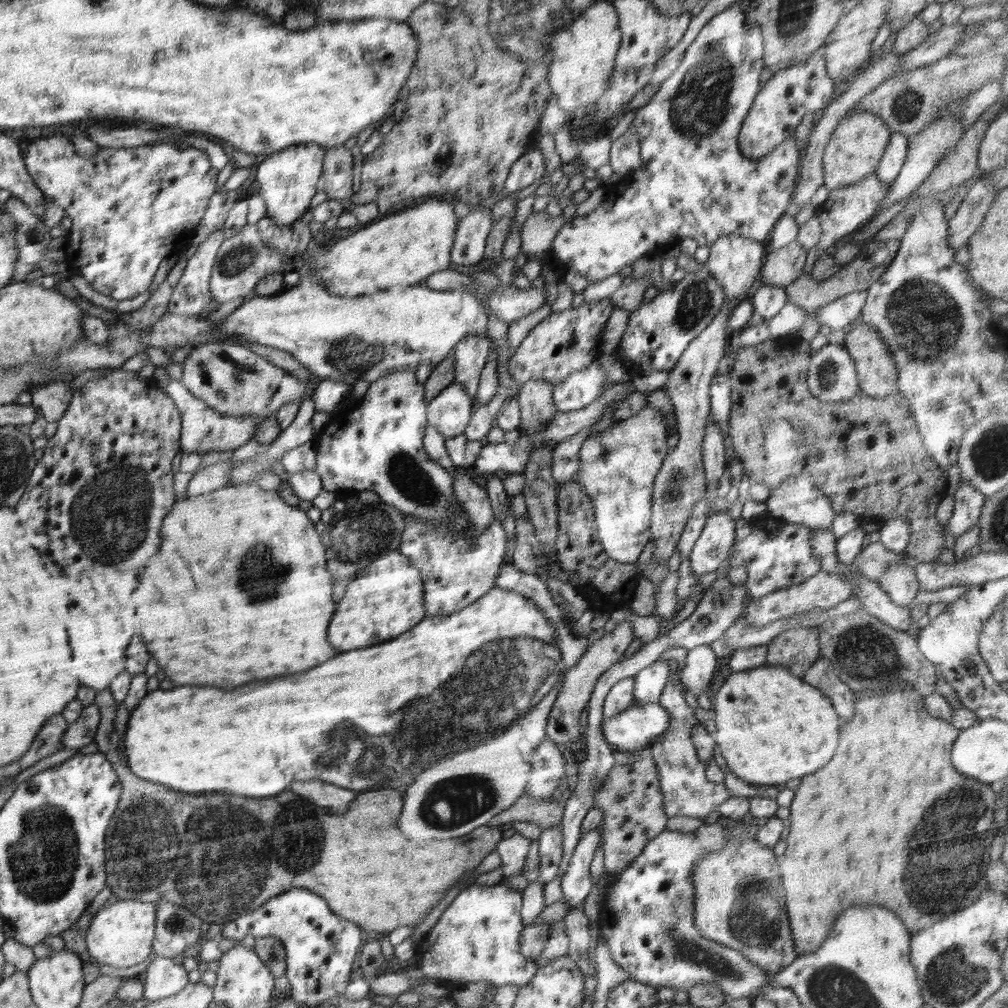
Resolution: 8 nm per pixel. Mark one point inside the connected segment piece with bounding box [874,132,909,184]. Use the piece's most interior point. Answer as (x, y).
(894, 156)

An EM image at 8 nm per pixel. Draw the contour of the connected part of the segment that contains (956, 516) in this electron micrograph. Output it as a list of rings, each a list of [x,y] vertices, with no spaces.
[[[962,480],[954,495],[954,510],[947,523],[948,533],[958,539],[968,529],[974,527],[978,523],[986,500],[987,497],[984,494],[981,494],[976,488],[969,486],[968,483]]]

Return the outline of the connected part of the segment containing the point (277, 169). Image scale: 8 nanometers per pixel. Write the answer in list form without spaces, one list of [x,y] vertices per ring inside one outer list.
[[[294,144],[280,152],[258,159],[256,180],[260,183],[259,193],[265,202],[270,220],[276,226],[290,226],[300,220],[310,208],[310,200],[316,194],[316,183],[323,175],[326,149],[320,144]]]

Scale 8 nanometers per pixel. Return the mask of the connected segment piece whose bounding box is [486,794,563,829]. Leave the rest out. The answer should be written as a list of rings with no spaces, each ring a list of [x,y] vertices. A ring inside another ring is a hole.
[[[523,794],[510,808],[496,814],[487,822],[488,827],[508,827],[516,822],[535,822],[542,829],[558,826],[563,818],[563,806],[555,800],[532,800]]]

